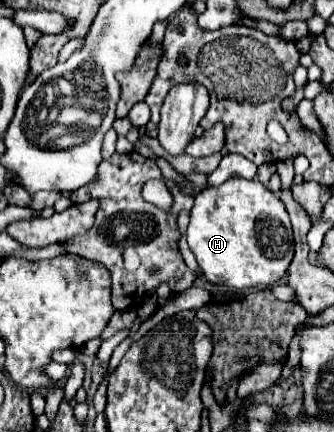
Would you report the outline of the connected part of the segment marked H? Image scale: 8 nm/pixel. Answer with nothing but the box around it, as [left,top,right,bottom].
[185,178,293,290]

